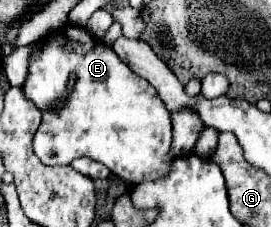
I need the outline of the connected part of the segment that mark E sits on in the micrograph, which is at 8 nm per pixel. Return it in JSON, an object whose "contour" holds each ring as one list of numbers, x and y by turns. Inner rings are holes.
{"contour":[[65,24,63,28,49,34,33,48,29,60,29,72,23,84,23,96,27,96,27,100,31,100,33,104,37,104,37,108,44,110,41,126,37,128,33,138,33,150,37,158,47,166,71,164,75,158,87,156,91,160,105,164,113,174,117,174,129,184,157,180,159,176,167,174,173,160,169,156,171,130,173,130,169,112,163,100,159,98,159,94,155,92,155,88,147,80,143,80,127,64,123,64,111,48,107,48,105,44,103,48,97,48,97,44,99,42,85,28,75,24],[71,72,77,74,77,82,75,82,73,98,69,98,67,102,67,108,59,111,45,110,51,102,55,102,65,92]]}

